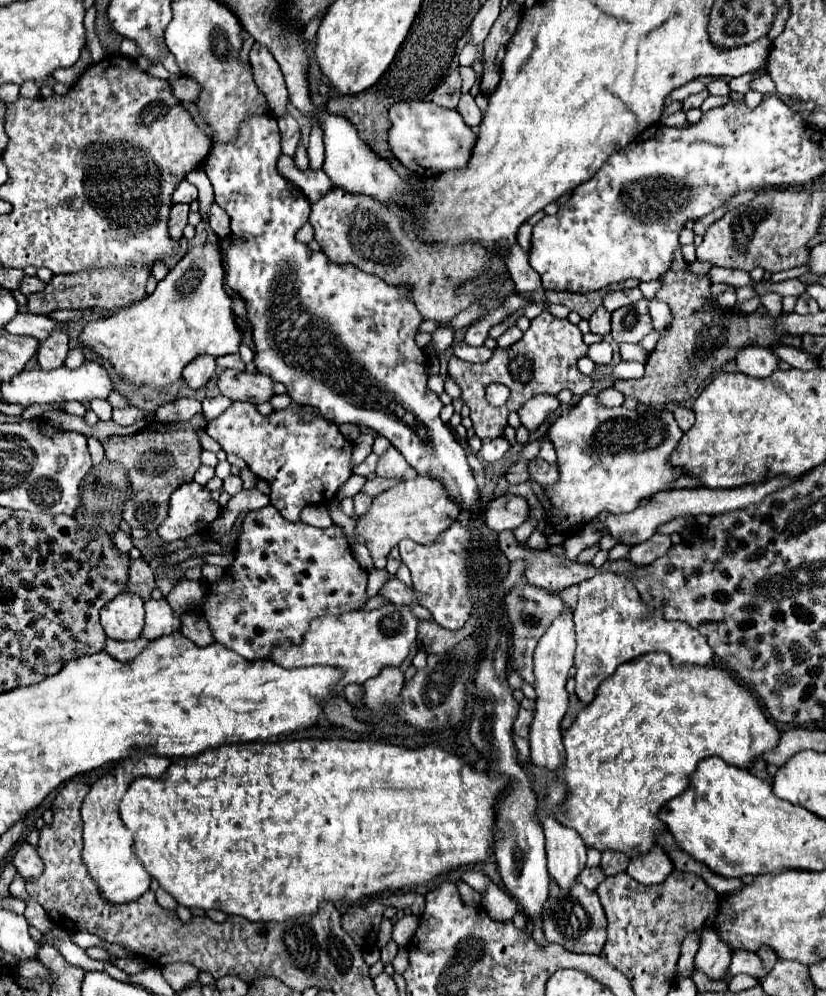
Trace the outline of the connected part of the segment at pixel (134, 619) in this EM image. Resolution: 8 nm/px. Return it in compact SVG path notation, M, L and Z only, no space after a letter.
M121 593L101 609L101 625L109 639L133 641L143 631L143 599L135 593Z

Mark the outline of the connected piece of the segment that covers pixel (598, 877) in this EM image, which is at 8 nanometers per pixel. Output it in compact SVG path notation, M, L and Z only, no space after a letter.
M585 867L577 879L579 879L579 883L583 883L587 889L593 891L605 879L605 873L601 867Z

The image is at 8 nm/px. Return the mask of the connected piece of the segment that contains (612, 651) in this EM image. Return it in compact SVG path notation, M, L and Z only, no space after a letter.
M597 573L595 577L579 583L579 601L575 607L575 691L583 703L591 703L597 695L597 687L607 679L621 663L627 663L639 655L661 651L671 655L673 663L707 665L713 661L709 643L697 629L681 621L667 621L661 611L647 607L635 589L633 581L619 573Z

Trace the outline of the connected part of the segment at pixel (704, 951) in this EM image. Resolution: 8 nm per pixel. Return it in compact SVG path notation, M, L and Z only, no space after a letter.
M705 925L701 931L701 943L695 957L695 967L701 969L709 979L721 979L731 963L731 949L721 939L713 925Z

